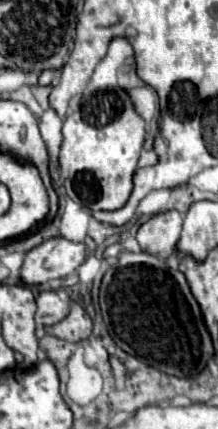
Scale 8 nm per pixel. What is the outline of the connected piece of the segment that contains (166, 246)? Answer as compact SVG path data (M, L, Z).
M179 211L159 213L139 227L137 241L145 251L153 255L161 255L163 259L175 257L181 225L183 225L183 215Z

